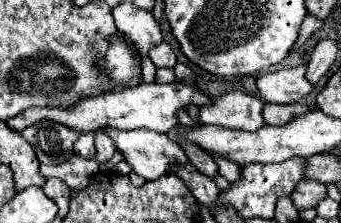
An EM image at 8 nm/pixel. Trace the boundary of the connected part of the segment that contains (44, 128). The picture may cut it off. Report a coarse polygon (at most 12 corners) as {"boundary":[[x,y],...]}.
{"boundary":[[40,121],[22,131],[44,165],[74,155],[80,137],[54,121]]}

